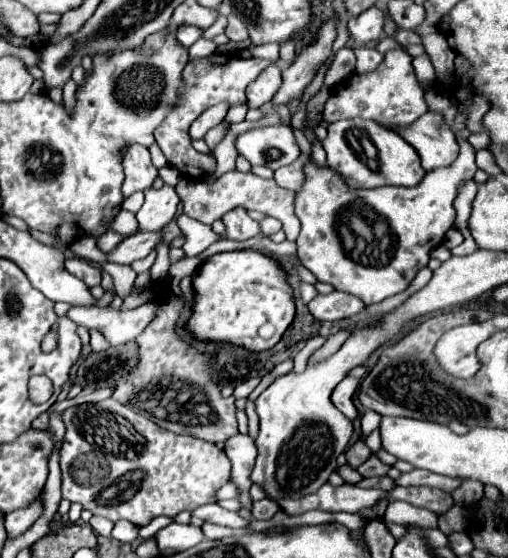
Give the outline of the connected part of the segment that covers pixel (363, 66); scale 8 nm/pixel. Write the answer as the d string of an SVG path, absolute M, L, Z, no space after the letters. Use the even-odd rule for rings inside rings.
M357 49L355 51L357 57L357 65L355 65L355 75L363 75L363 73L371 73L373 69L379 67L379 63L383 61L383 55L375 49Z

